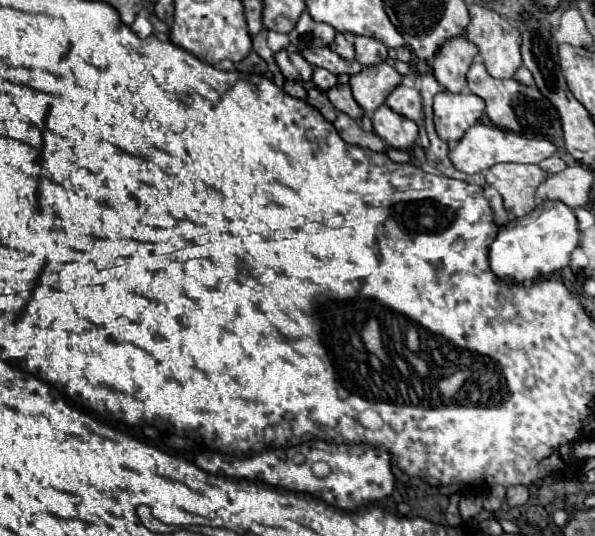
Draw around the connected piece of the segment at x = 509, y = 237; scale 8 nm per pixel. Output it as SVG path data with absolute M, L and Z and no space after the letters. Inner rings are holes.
M544 201L526 217L512 219L498 229L496 239L488 247L490 269L504 283L532 283L538 275L546 277L568 267L570 253L578 247L578 237L578 221L574 211L562 201Z

